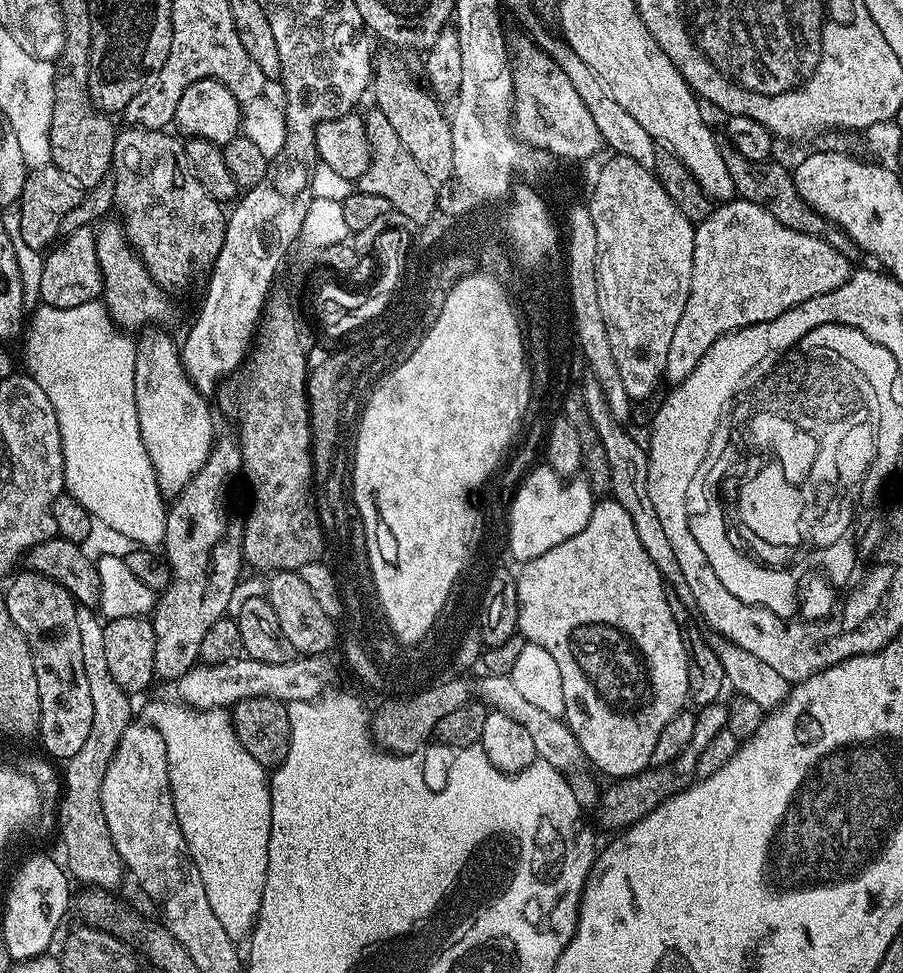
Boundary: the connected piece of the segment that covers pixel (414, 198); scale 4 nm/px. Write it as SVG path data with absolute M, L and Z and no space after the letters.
M375 106L369 107L369 112L363 113L364 123L366 124L366 134L368 144L372 148L372 159L369 160L366 170L360 175L358 181L359 191L366 194L378 194L378 198L386 198L389 209L401 212L405 221L416 217L416 220L425 220L432 210L432 188L431 181L410 158L410 150L402 146L402 138L398 138L398 133L394 131L394 126L390 126L390 121L386 119L386 114Z

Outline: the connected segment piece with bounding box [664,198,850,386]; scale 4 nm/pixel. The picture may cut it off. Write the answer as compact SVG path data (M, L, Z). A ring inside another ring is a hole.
M733 198L713 207L708 215L695 225L694 270L690 278L690 298L686 298L686 310L678 318L674 338L670 342L670 354L666 354L664 380L669 385L680 384L698 366L702 354L727 332L745 328L760 321L772 320L778 314L798 306L823 292L837 288L850 275L848 260L843 251L835 248L824 236L799 232L786 226L760 204L743 198Z

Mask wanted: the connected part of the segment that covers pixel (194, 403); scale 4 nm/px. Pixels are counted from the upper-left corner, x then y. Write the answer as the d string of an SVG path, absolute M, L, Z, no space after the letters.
M148 330L143 333L144 337L139 337L136 340L136 373L134 374L134 398L136 399L136 405L138 406L138 424L140 426L140 433L142 434L142 440L146 446L146 452L150 454L150 460L156 470L156 477L160 482L161 493L175 494L183 490L185 486L190 482L190 478L194 478L194 474L198 474L198 470L202 470L202 466L206 462L206 458L210 454L214 443L214 435L212 436L212 412L208 409L205 393L199 392L194 385L192 385L192 379L186 374L184 364L180 360L181 345L176 344L167 336L164 332L152 332L156 330Z

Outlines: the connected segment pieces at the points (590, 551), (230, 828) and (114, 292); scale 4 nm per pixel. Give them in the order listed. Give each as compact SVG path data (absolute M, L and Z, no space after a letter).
M604 498L601 502L593 503L590 522L574 538L566 538L554 550L546 550L533 560L525 560L519 565L520 572L516 576L518 586L518 632L524 636L529 644L537 644L546 650L550 650L554 660L558 662L558 668L562 673L562 694L566 702L566 710L563 719L574 738L580 743L580 751L585 761L589 760L596 768L601 768L608 778L619 778L621 776L633 776L651 765L651 752L658 743L658 736L665 729L675 715L683 711L689 703L688 694L688 645L682 625L674 618L668 601L669 589L666 587L665 577L660 575L658 566L646 554L646 546L642 546L638 538L638 530L634 530L634 522L630 514L618 503L617 500Z
M171 702L172 704L152 704L148 708L147 723L156 725L156 729L162 734L166 742L166 758L168 759L168 773L172 783L172 797L174 798L174 810L178 818L178 826L182 826L182 834L188 843L188 853L198 866L198 874L202 874L202 886L206 890L206 898L214 910L218 922L222 922L222 930L230 934L234 941L243 941L242 938L251 937L252 929L256 926L256 918L260 915L260 903L262 902L262 890L266 886L266 870L268 869L268 843L270 842L270 826L272 825L272 789L270 776L265 765L259 764L246 750L232 725L231 715L224 708L197 708L183 702Z
M104 218L95 225L94 231L100 255L98 266L102 270L104 283L102 303L116 327L121 330L144 330L155 325L152 324L155 320L166 319L172 312L172 304L168 301L169 293L153 280L144 263L140 261L140 255L134 251L124 232L123 223L116 218Z

